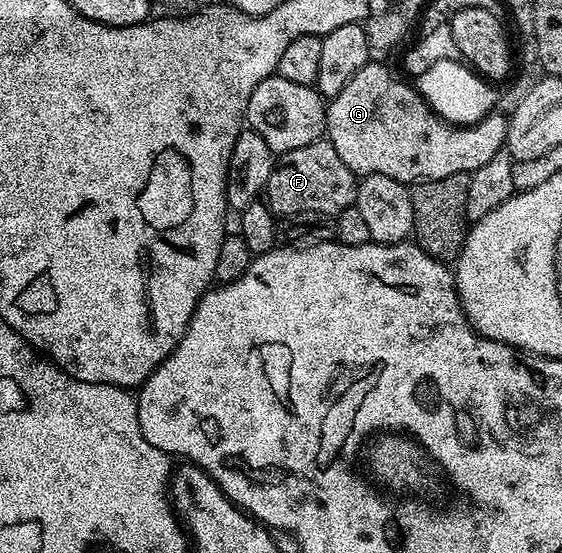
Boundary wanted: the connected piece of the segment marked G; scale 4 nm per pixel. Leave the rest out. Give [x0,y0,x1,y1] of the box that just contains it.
[325,61,509,185]

